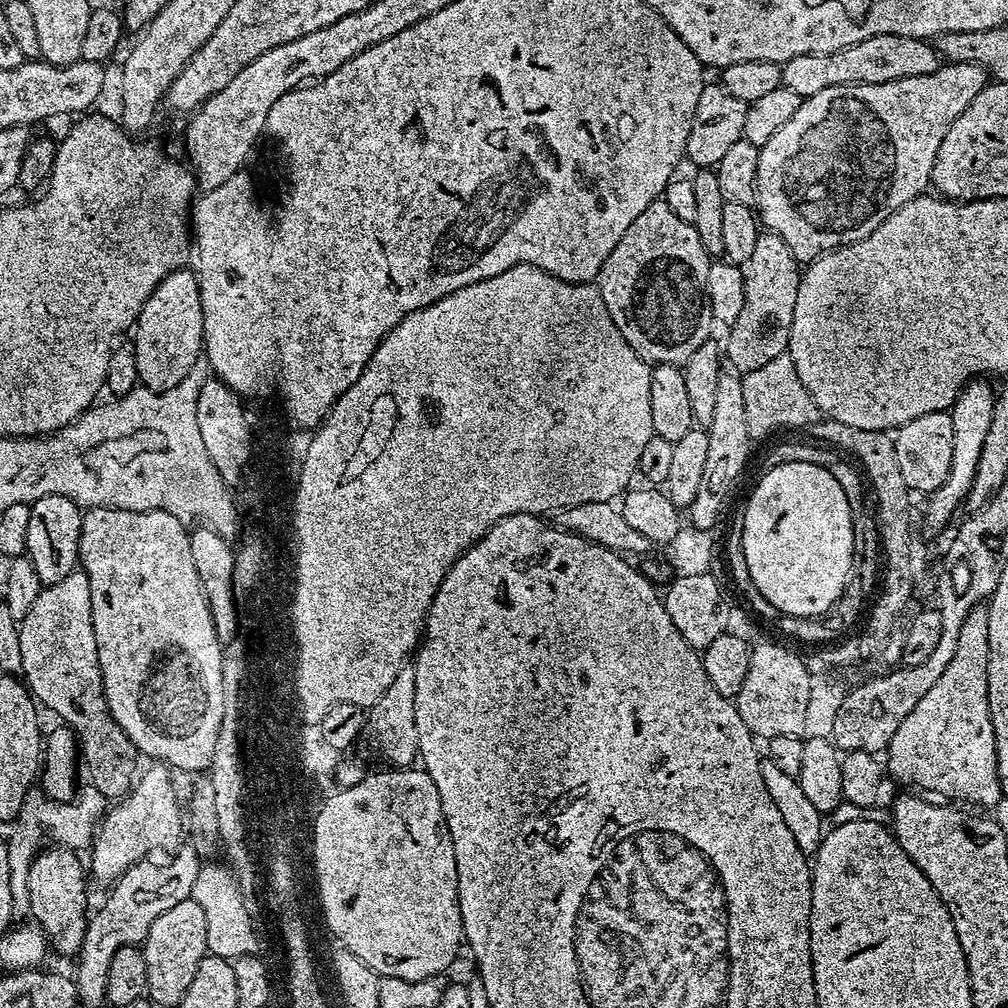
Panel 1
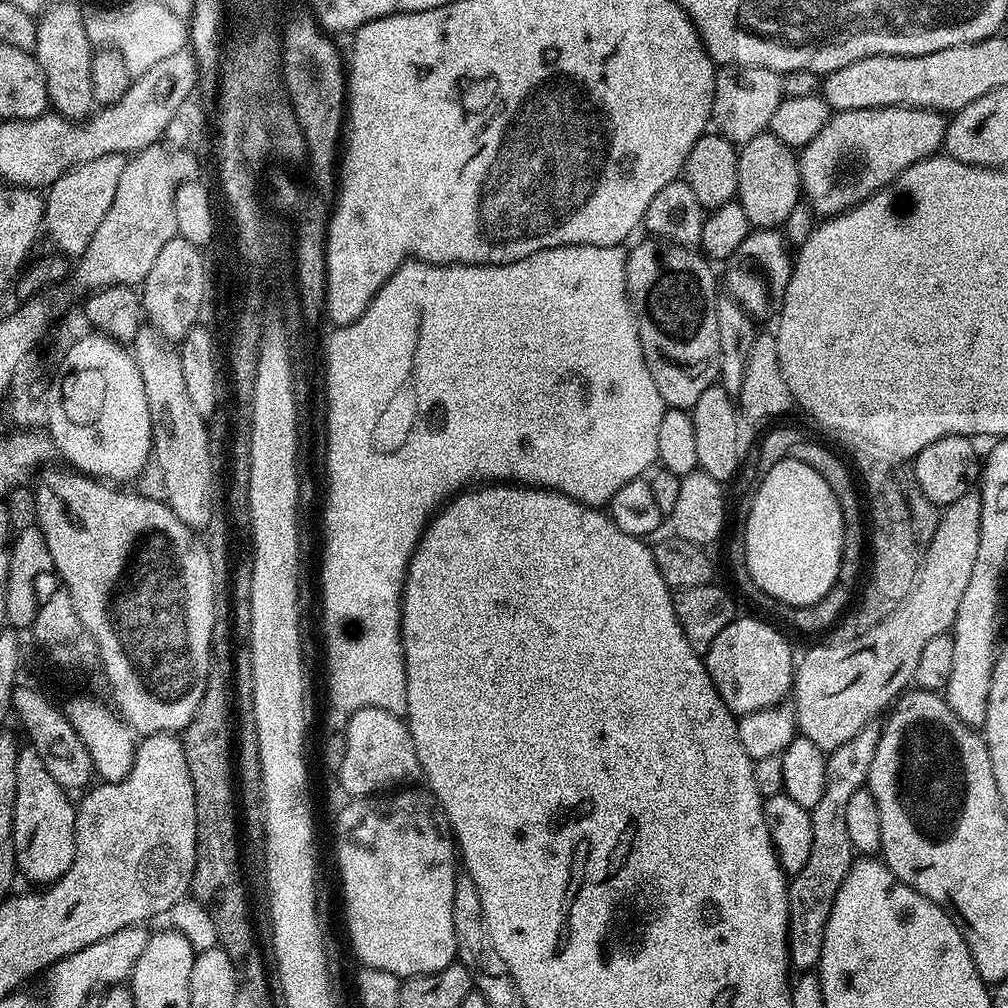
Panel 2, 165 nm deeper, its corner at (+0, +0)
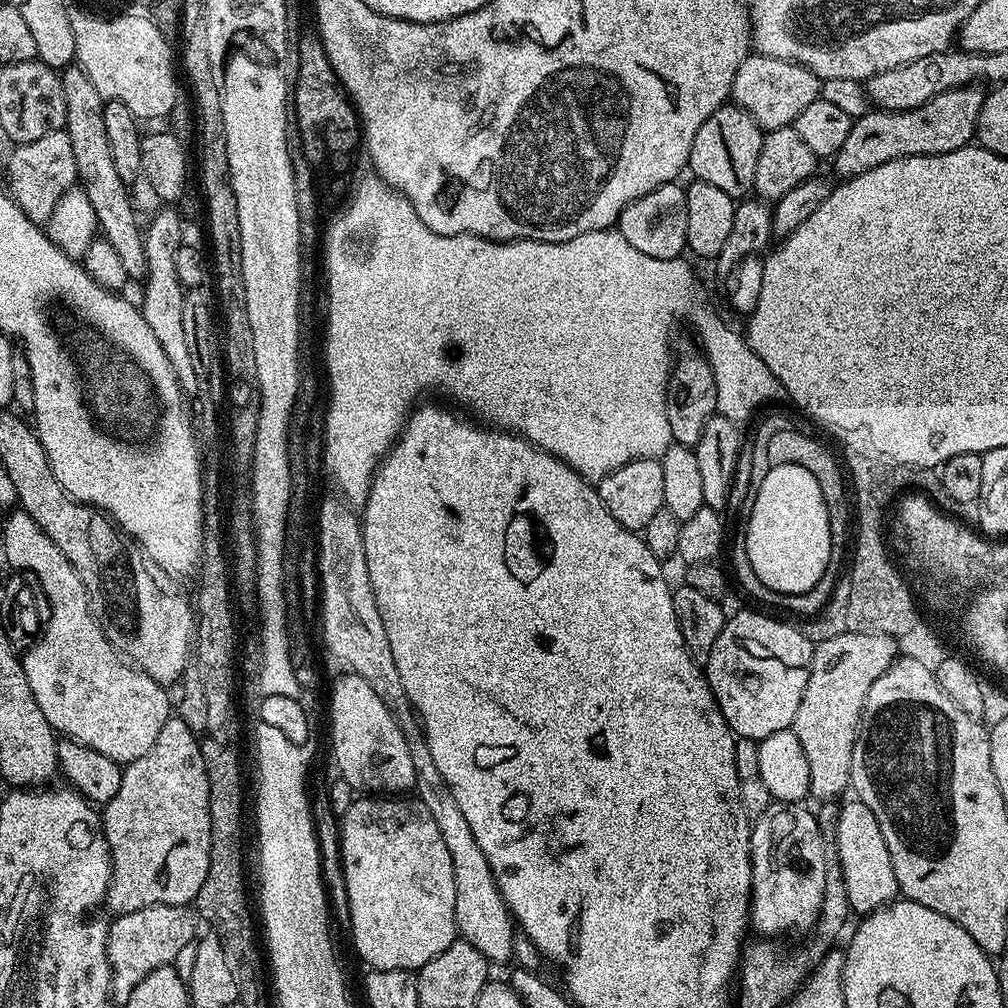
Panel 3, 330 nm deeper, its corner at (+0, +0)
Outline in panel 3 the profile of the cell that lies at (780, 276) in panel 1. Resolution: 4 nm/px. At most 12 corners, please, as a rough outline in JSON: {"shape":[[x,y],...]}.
{"shape":[[980,86],[905,112],[855,117],[831,161],[841,181],[907,156],[969,147]]}

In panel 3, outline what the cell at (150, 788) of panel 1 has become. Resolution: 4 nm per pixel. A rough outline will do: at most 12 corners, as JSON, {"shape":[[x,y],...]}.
{"shape":[[169,715],[103,805],[106,908],[188,906],[210,782]]}

